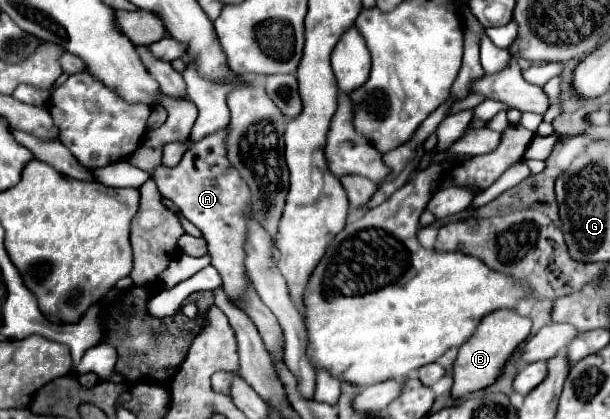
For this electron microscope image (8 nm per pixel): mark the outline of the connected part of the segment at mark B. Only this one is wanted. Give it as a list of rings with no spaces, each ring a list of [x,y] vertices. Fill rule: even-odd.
[[[500,308],[500,310],[484,316],[480,320],[476,332],[472,334],[472,338],[468,338],[468,342],[464,342],[458,350],[458,356],[456,356],[456,362],[454,362],[452,396],[460,398],[460,396],[476,392],[484,386],[490,386],[498,378],[498,374],[500,374],[504,362],[508,360],[508,356],[516,350],[516,346],[520,342],[524,342],[528,338],[530,328],[532,328],[530,318],[524,318],[524,316],[520,316],[520,314],[516,314],[514,310],[508,310],[508,308]]]

